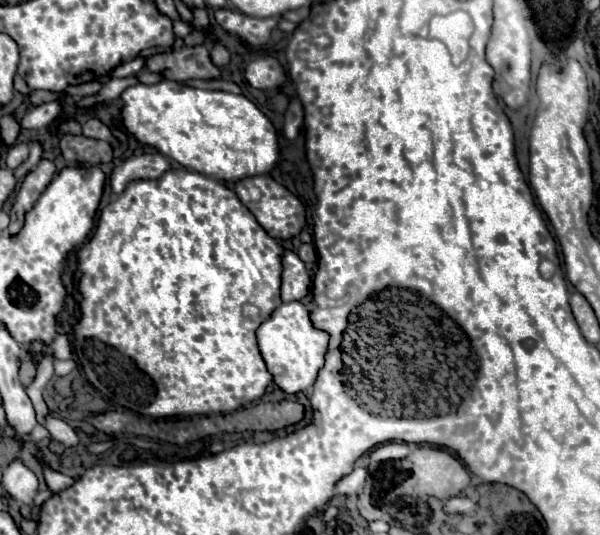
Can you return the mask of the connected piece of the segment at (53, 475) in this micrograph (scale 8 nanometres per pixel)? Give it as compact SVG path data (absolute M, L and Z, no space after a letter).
M46 468L46 482L48 482L48 486L50 486L52 492L60 492L60 490L72 486L74 480L70 476L64 476L64 474L58 474L58 472Z

